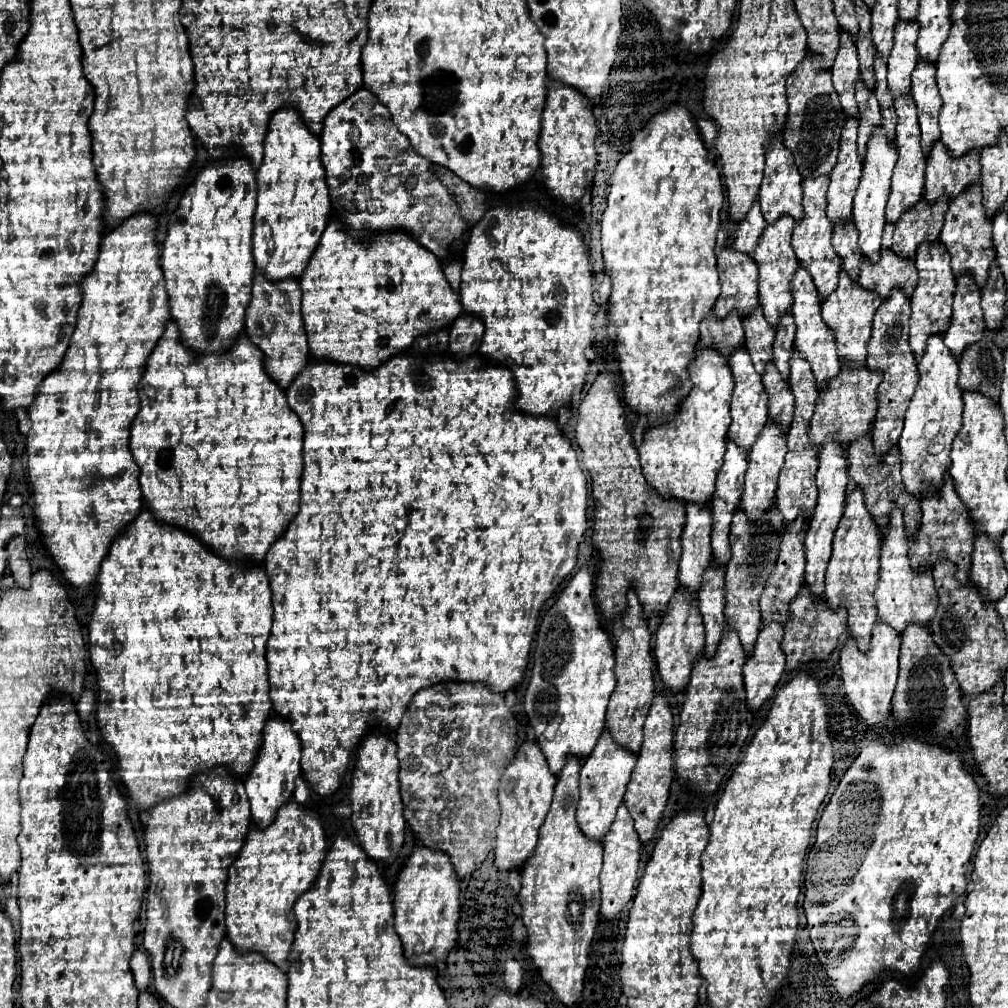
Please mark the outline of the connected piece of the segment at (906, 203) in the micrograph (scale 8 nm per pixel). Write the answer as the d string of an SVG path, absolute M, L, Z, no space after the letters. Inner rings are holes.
M911 95L905 97L897 97L895 99L895 111L897 111L897 165L893 169L893 181L891 181L891 195L889 195L889 203L887 203L887 221L889 223L897 223L901 219L901 215L907 209L913 209L921 195L923 195L923 183L925 183L925 155L921 151L921 133L919 133L919 123L917 123L917 111L915 111L915 103Z

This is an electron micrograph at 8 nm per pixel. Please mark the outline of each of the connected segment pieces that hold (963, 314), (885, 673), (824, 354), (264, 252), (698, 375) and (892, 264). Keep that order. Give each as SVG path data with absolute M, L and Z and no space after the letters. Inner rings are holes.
M971 275L957 277L953 319L951 327L943 337L947 349L953 351L955 361L959 361L959 355L963 355L963 347L977 343L983 337L985 321L979 303L981 303L981 289L973 281L973 277Z
M877 621L871 637L871 649L867 653L861 653L855 647L855 639L851 637L847 637L845 647L841 649L841 677L843 677L847 699L857 709L857 713L861 715L867 727L875 727L887 721L887 717L891 715L891 697L899 673L899 665L897 665L899 645L901 645L901 637L895 631L891 631L889 625Z
M799 267L793 281L791 281L791 293L793 293L793 317L797 323L797 337L795 337L795 349L803 353L803 359L809 361L811 371L815 375L817 389L823 391L827 387L827 381L835 379L835 373L839 373L841 365L837 359L837 349L835 349L835 335L833 331L825 325L821 319L821 303L819 303L819 293L815 293L815 285L811 275Z
M279 109L269 123L269 133L265 137L265 157L257 171L257 209L253 215L253 261L255 269L273 281L299 279L305 271L319 239L331 217L329 189L325 183L325 169L321 165L319 137L313 135L301 121L295 109Z
M697 347L689 375L693 389L683 401L681 411L673 417L671 423L645 431L639 445L639 455L647 483L663 499L705 505L715 493L715 479L725 455L727 429L731 423L729 403L733 391L733 373L717 349Z
M883 249L879 263L871 265L869 259L861 259L859 285L867 291L875 291L881 299L891 295L889 291L899 287L907 297L913 295L917 285L917 269L911 259L897 257L891 249Z

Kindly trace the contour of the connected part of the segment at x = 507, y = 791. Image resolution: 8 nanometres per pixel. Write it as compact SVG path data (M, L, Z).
M525 741L519 747L513 763L505 769L501 777L501 787L499 787L501 821L497 827L497 841L495 841L495 867L499 871L521 869L525 861L535 853L539 827L543 825L545 815L549 811L555 783L557 777L551 775L537 743Z

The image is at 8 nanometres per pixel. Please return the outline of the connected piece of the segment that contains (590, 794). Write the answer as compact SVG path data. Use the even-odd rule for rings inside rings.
M603 731L603 735L599 737L599 743L595 745L593 753L589 755L589 759L581 767L581 779L579 779L581 799L577 803L575 819L579 821L579 829L583 831L583 835L587 835L595 841L603 841L603 837L607 835L607 829L611 829L617 807L623 801L625 787L629 783L633 767L635 767L635 755L617 747L613 743L609 731Z

